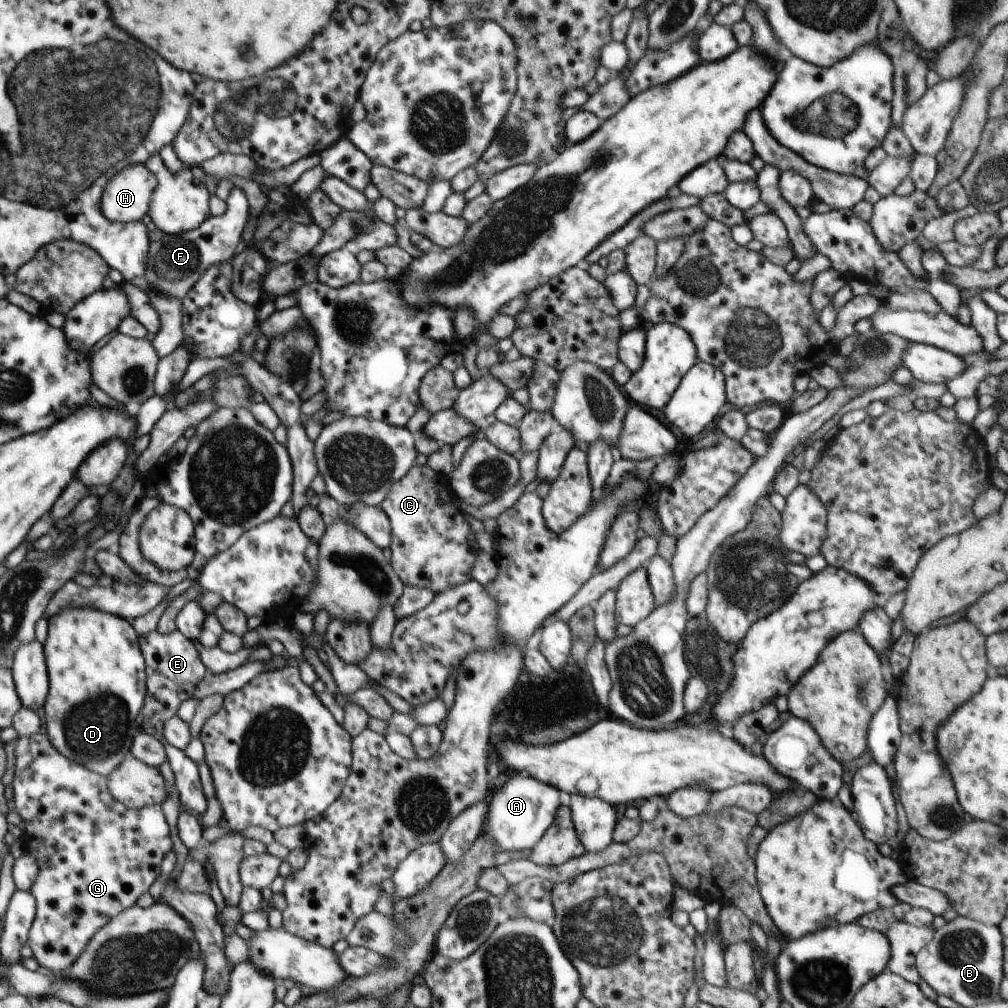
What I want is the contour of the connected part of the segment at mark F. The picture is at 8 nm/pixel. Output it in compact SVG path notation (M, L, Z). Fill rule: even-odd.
M234 186L226 199L226 212L221 216L209 216L199 228L180 235L164 234L150 247L149 273L146 280L154 292L183 300L188 290L202 278L202 274L220 262L231 259L243 247L242 232L249 218L249 204L244 190Z

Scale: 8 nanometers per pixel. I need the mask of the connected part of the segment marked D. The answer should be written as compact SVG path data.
M64 608L60 614L45 618L48 622L45 658L49 672L49 695L45 701L44 718L49 740L54 748L101 776L108 777L131 753L136 718L148 695L145 659L138 646L136 630L128 619L102 612L98 608Z

